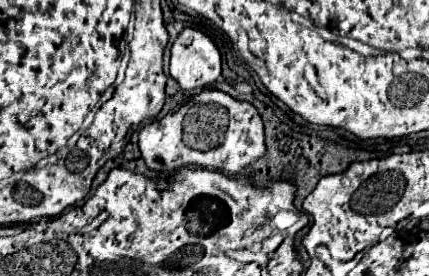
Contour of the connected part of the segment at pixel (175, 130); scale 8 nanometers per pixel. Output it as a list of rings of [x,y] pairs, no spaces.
[[[204,90],[176,112],[146,124],[140,130],[138,146],[146,166],[154,172],[174,172],[192,164],[224,174],[240,174],[266,154],[264,122],[250,102],[236,100],[222,90]]]

